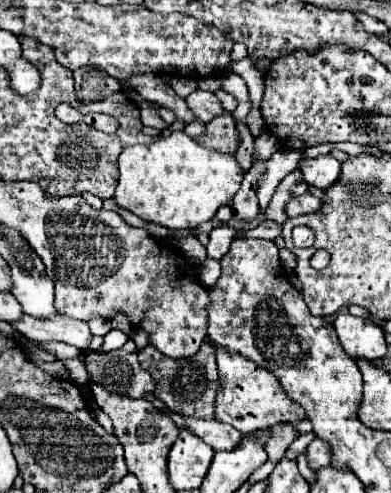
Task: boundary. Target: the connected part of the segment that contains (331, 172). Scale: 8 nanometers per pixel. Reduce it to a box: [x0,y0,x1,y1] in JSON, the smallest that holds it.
[300,153,340,189]

